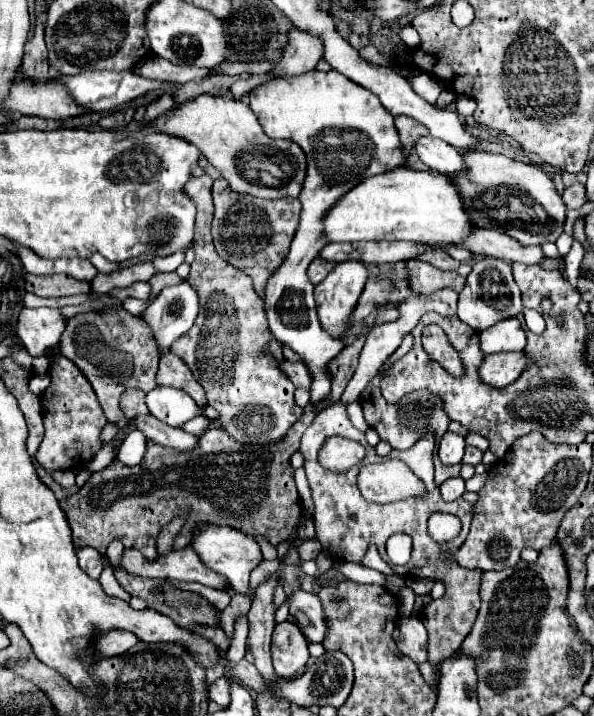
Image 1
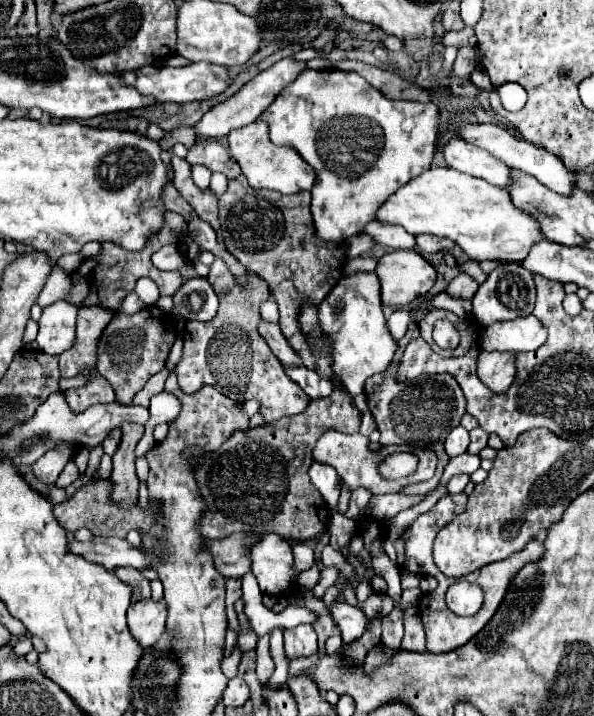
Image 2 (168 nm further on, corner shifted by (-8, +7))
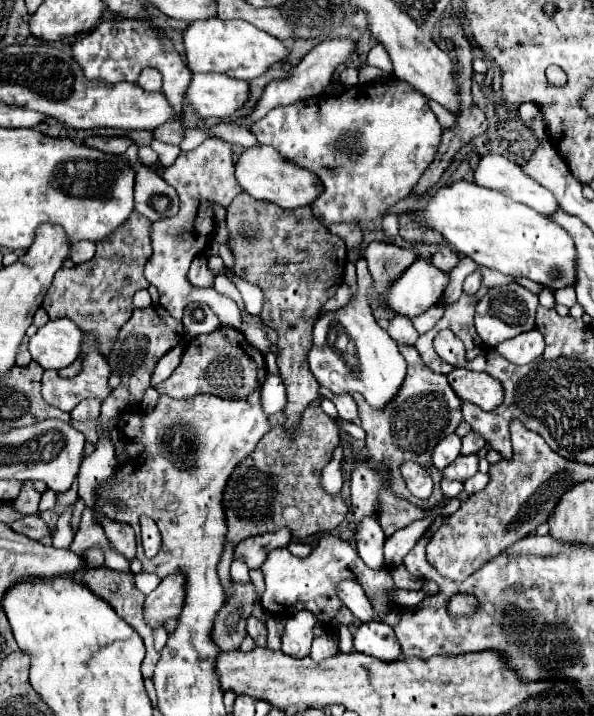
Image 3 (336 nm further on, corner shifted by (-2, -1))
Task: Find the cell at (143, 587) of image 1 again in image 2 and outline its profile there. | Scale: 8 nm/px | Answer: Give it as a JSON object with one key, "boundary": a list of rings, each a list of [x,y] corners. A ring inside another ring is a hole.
{"boundary":[[[119,566],[115,570],[117,578],[125,584],[129,584],[133,588],[133,596],[131,596],[131,602],[137,602],[137,600],[145,600],[151,596],[151,588],[149,588],[149,580],[139,572],[139,570],[133,570],[133,568],[123,568]]]}

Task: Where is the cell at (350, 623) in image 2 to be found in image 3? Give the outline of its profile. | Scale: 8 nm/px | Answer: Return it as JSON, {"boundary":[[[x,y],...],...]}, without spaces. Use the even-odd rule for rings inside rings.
{"boundary":[[[361,622],[359,626],[355,626],[353,648],[385,662],[391,662],[401,656],[401,646],[395,638],[393,628],[381,622]]]}

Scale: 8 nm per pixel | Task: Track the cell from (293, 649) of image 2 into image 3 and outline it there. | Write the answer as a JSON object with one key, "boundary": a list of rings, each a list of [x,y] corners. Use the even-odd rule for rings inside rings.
{"boundary":[[[301,610],[295,616],[291,616],[287,620],[287,626],[281,638],[281,650],[293,658],[309,656],[311,640],[313,640],[311,628],[315,624],[317,624],[317,618],[309,610]]]}

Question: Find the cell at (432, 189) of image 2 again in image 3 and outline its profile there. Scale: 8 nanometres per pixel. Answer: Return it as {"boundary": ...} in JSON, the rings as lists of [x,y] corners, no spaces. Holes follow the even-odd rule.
{"boundary":[[[457,180],[433,194],[419,196],[411,210],[407,210],[407,216],[439,232],[461,256],[471,258],[477,266],[487,266],[509,276],[525,276],[551,290],[575,284],[575,248],[571,236],[547,216],[495,190]]]}

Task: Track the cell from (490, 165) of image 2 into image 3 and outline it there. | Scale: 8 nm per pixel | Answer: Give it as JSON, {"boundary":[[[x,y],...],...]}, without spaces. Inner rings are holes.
{"boundary":[[[497,154],[481,156],[477,168],[473,170],[473,180],[479,186],[503,192],[515,202],[531,206],[539,214],[549,216],[555,210],[559,210],[559,204],[555,202],[551,192],[539,186],[535,180],[527,178],[527,174],[523,174],[519,166],[505,156]]]}

